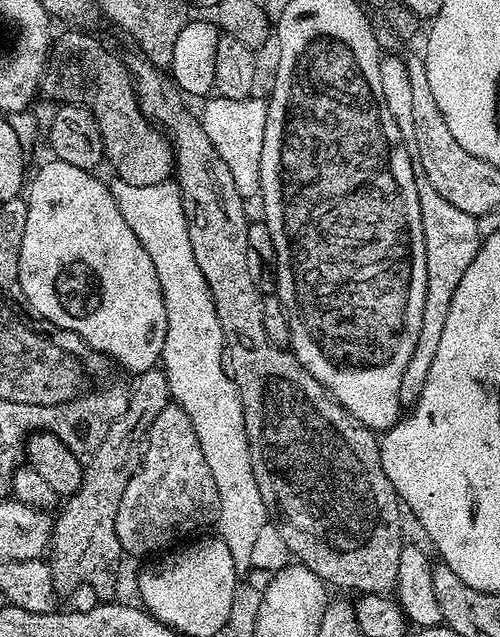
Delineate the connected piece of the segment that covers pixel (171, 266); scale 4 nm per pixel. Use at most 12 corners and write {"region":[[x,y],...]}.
{"region":[[174,182],[108,187],[160,278],[160,367],[249,569],[268,523]]}

